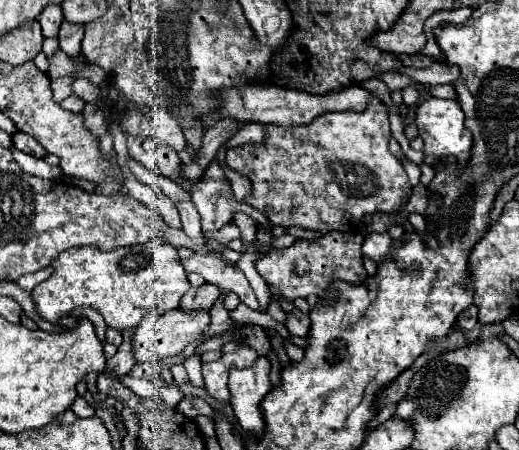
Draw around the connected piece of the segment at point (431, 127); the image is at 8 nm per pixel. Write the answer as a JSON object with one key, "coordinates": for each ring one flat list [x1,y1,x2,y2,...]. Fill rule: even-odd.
{"coordinates":[[428,97,422,101,416,109,416,125,418,133,424,139,424,153,434,155,436,159,444,157,454,157,456,167,462,171,472,155,472,133,464,127,464,113,458,101,452,99,438,99,438,97]]}

